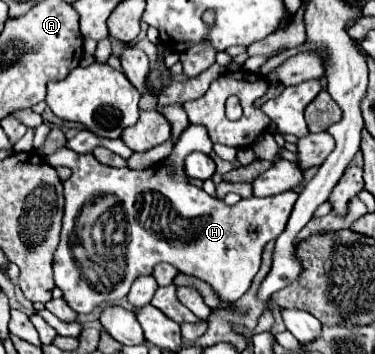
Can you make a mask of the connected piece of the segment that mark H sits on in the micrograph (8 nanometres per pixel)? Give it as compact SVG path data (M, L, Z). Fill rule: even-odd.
M189 125L179 137L169 155L169 161L175 165L173 175L169 175L163 163L145 171L133 171L129 167L115 169L101 165L91 153L77 155L63 147L47 157L47 163L61 163L73 171L63 183L65 215L53 271L55 285L63 291L63 299L75 313L91 313L99 303L127 297L137 275L151 275L153 267L161 261L175 265L185 275L207 281L223 301L237 301L247 293L259 271L263 247L283 233L297 193L285 191L273 197L249 197L237 205L225 205L221 199L187 183L183 159L193 151L213 151L213 143L203 125ZM103 197L109 203L101 205L99 199ZM107 213L115 213L111 217L115 225L109 231L105 231ZM105 253L113 265L105 265Z

